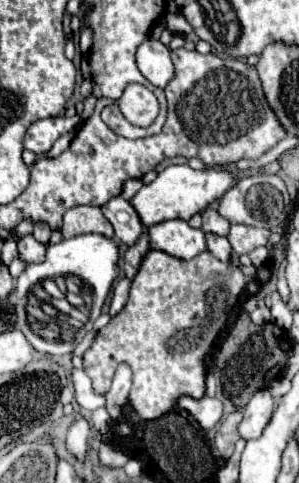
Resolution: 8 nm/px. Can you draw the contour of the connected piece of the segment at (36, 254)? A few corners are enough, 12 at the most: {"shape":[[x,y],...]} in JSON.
{"shape":[[32,234],[18,242],[18,258],[24,264],[44,260],[46,246]]}

